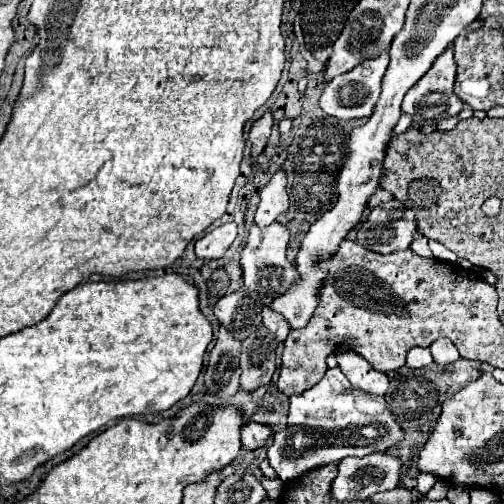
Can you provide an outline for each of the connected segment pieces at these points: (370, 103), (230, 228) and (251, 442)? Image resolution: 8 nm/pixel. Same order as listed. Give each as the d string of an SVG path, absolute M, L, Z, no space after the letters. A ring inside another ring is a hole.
M384 50L384 54L380 54L378 58L362 62L360 66L356 66L348 74L336 76L332 82L326 84L326 90L320 98L320 108L328 116L334 116L334 118L340 118L340 120L372 116L372 110L374 110L374 106L380 98L380 84L382 84L382 76L384 76L386 68L388 68L388 52Z
M234 222L222 224L196 240L196 256L198 258L220 258L230 248L234 238L236 238L236 224Z
M248 422L242 428L242 448L244 450L256 450L256 448L264 448L268 444L268 438L272 436L272 430L268 426L262 424L254 424Z

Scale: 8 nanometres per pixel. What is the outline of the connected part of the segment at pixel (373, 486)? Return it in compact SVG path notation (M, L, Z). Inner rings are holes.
M388 454L344 458L332 482L332 494L338 500L366 500L376 492L396 488L400 484L400 474L402 462Z

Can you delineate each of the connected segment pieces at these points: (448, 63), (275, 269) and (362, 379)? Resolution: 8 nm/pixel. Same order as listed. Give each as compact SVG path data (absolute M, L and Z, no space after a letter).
M452 46L444 50L432 64L432 68L406 92L402 112L414 118L448 118L458 116L464 102L452 92L456 76L456 62Z
M272 222L264 228L258 228L256 224L252 224L250 234L248 234L248 242L246 242L244 250L240 252L240 266L242 266L242 272L244 272L246 288L288 290L296 282L296 278L298 278L296 268L294 268L294 264L290 264L286 260L288 240L290 240L290 232L280 222Z
M338 352L336 354L338 368L346 374L352 386L362 388L370 394L386 394L388 390L388 376L372 368L372 364L356 352Z

